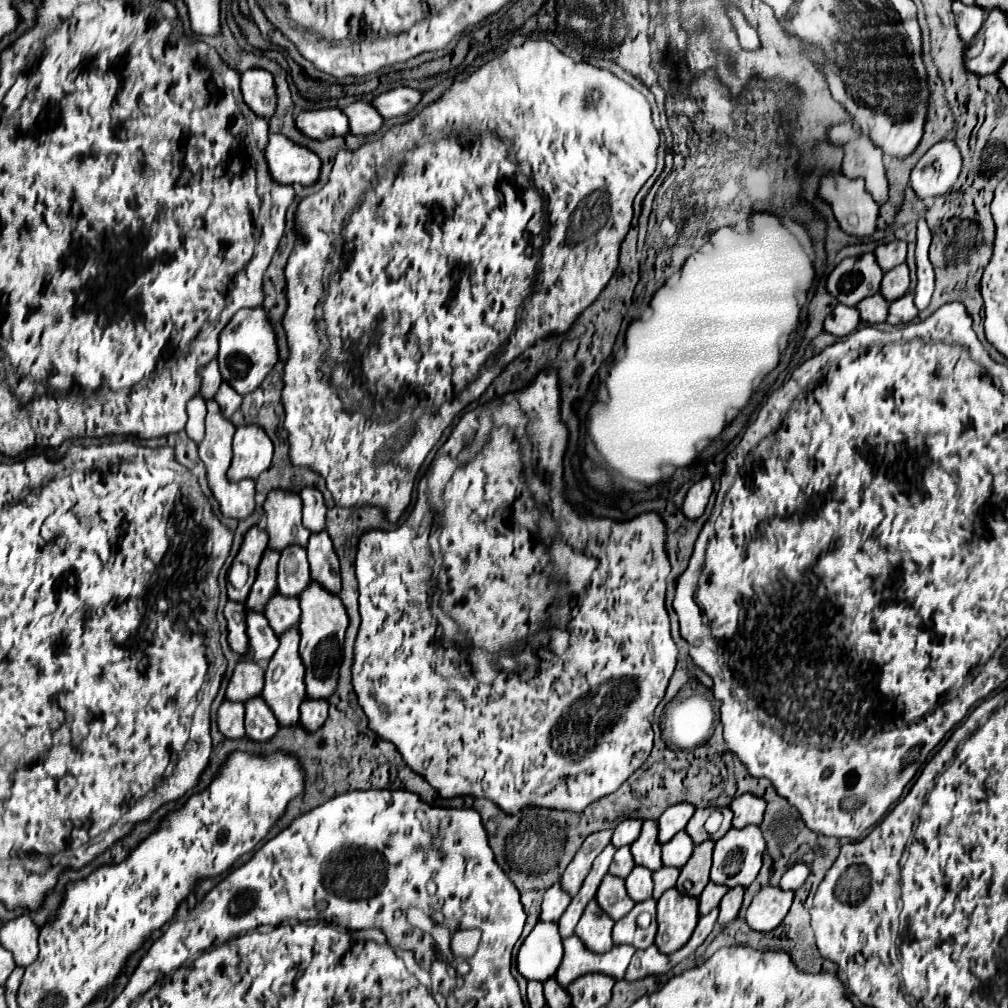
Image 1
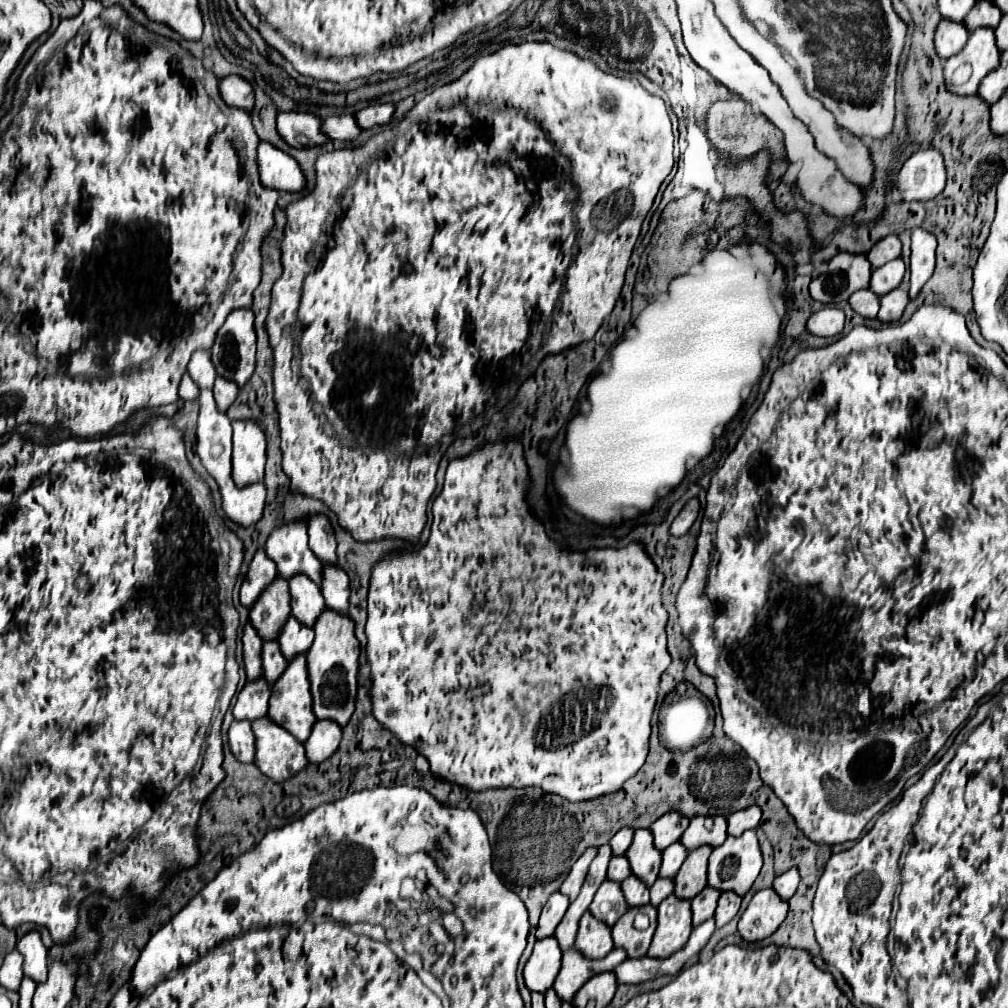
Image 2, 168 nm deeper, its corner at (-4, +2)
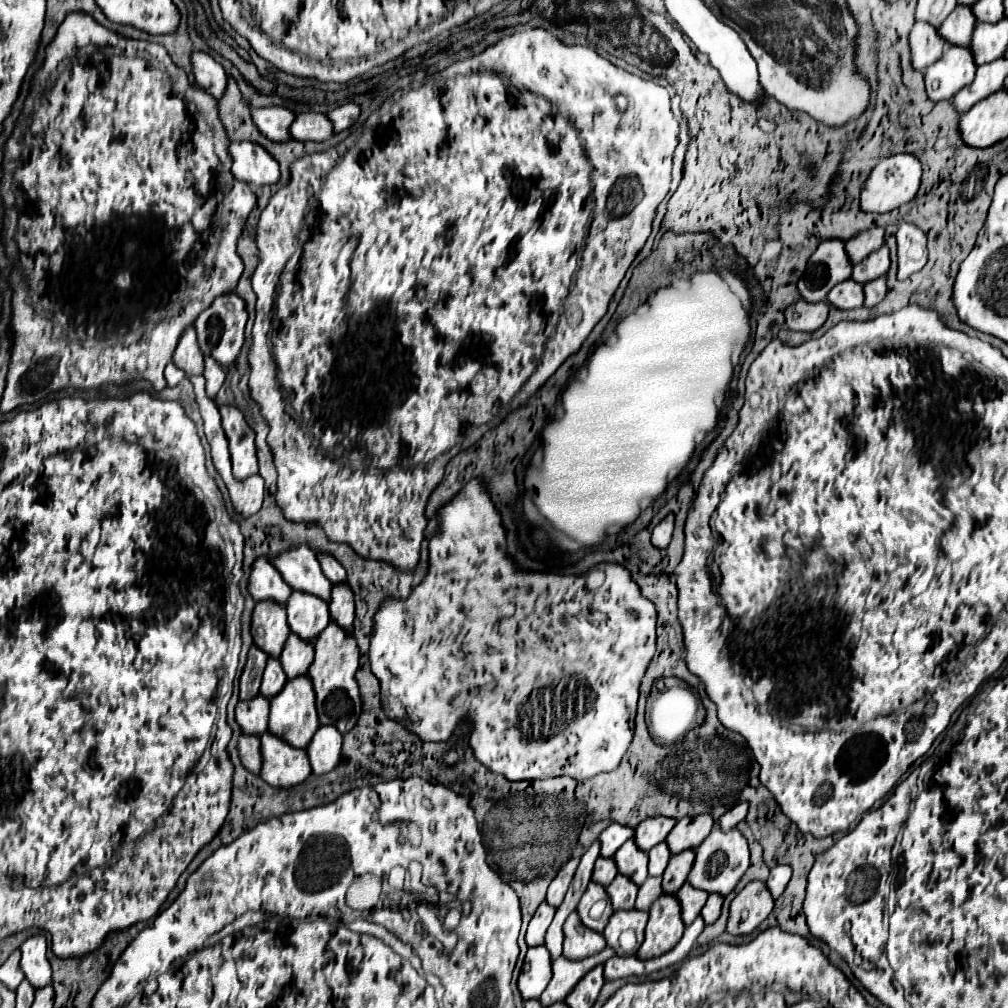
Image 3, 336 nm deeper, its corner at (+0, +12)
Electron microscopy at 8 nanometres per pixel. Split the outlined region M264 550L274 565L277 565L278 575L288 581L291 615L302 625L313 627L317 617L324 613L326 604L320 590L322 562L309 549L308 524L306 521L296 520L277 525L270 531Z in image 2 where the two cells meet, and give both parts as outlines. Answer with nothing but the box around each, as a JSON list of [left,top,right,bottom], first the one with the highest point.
[[264,521,322,585],[288,574,326,627]]

